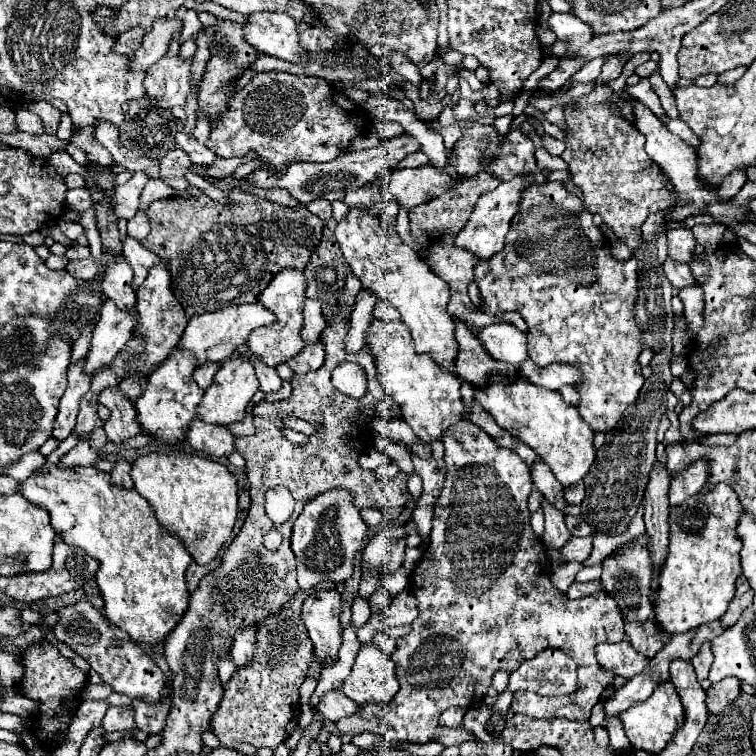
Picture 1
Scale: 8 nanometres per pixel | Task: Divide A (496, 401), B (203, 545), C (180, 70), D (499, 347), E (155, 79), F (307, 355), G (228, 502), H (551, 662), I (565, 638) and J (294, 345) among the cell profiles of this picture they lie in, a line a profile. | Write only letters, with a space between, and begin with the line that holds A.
A
B G
C E
D
F
H
I
J

